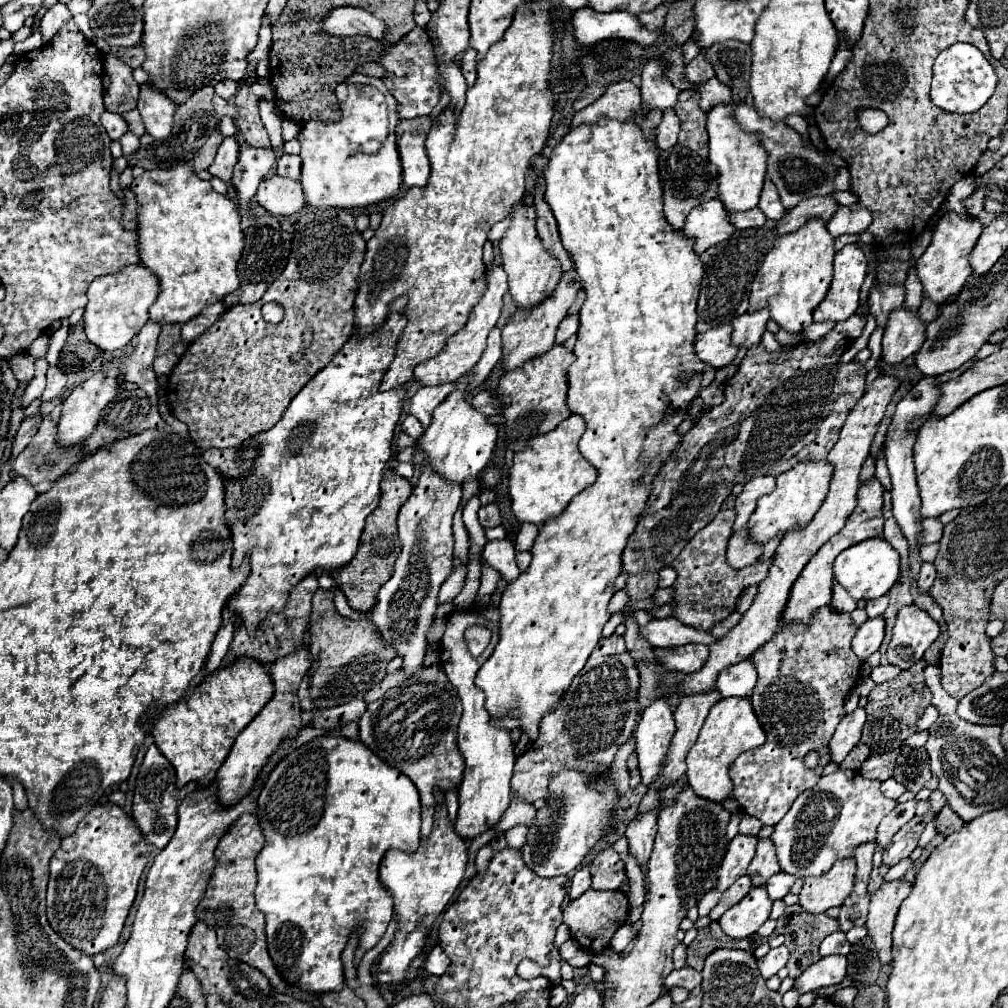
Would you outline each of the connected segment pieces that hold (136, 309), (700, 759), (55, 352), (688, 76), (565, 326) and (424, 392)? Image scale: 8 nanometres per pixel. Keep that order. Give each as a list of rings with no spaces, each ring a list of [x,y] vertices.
[[[129,264],[117,274],[107,274],[99,280],[93,280],[87,290],[89,304],[83,316],[89,342],[101,350],[121,350],[149,320],[149,308],[155,304],[157,296],[159,280],[143,264]]]
[[[721,698],[709,710],[709,716],[699,732],[699,738],[691,748],[691,752],[687,754],[687,780],[695,790],[695,794],[715,802],[723,802],[725,798],[729,798],[733,792],[729,766],[741,752],[759,748],[763,744],[765,744],[765,732],[757,722],[749,700]]]
[[[64,323],[58,330],[52,332],[49,339],[49,347],[46,360],[50,366],[56,365],[59,361],[59,354],[65,345],[69,334],[69,325]]]
[[[699,52],[687,66],[685,66],[685,80],[691,86],[701,86],[707,80],[711,80],[715,76],[711,64],[707,64],[707,60],[703,60],[703,54]]]
[[[565,316],[563,322],[559,324],[559,330],[557,330],[557,336],[555,336],[555,344],[563,344],[567,338],[577,334],[577,328],[579,328],[579,316]]]
[[[455,382],[437,384],[437,386],[421,386],[415,396],[411,398],[409,412],[421,420],[421,424],[427,428],[431,424],[431,412],[455,390]]]

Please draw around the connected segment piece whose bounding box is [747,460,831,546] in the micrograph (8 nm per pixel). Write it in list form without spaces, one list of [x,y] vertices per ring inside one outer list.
[[[825,460],[803,462],[783,472],[777,478],[777,488],[771,494],[759,498],[755,512],[747,522],[747,540],[757,546],[765,546],[769,540],[777,538],[779,534],[787,534],[793,528],[795,530],[805,528],[811,516],[815,516],[815,512],[819,510],[819,504],[827,494],[829,480],[831,480],[831,464],[827,464]]]

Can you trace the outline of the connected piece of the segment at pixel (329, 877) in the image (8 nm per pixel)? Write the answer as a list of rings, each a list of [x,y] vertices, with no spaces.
[[[325,734],[319,736],[295,750],[291,750],[269,774],[269,778],[265,780],[259,796],[257,796],[257,810],[255,816],[259,818],[259,826],[263,830],[265,836],[265,846],[263,850],[257,854],[257,888],[255,888],[255,900],[257,900],[257,908],[265,914],[267,920],[267,942],[269,942],[269,956],[273,958],[273,964],[279,968],[279,972],[285,976],[285,980],[289,984],[295,984],[303,990],[309,992],[333,992],[335,988],[343,988],[343,964],[341,964],[341,952],[349,940],[349,932],[358,930],[360,932],[360,943],[356,951],[356,964],[359,965],[363,954],[370,950],[381,940],[391,918],[393,918],[393,904],[391,904],[391,896],[387,896],[385,888],[381,888],[379,884],[379,864],[385,856],[387,850],[401,850],[401,852],[409,852],[413,854],[419,848],[421,842],[421,834],[419,834],[419,826],[421,826],[421,804],[419,804],[419,794],[415,784],[411,784],[411,780],[407,780],[407,776],[401,776],[399,770],[387,766],[383,760],[379,760],[379,756],[375,756],[375,752],[371,752],[367,746],[363,746],[359,740],[349,740],[343,736],[335,736],[335,734]]]

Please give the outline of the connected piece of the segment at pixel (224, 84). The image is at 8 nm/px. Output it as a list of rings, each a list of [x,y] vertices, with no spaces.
[[[221,80],[215,84],[215,94],[221,96],[223,100],[233,100],[233,96],[237,94],[237,82],[231,82],[231,80]]]

